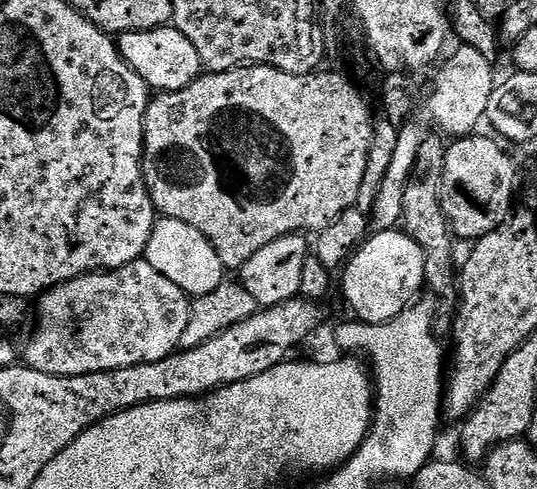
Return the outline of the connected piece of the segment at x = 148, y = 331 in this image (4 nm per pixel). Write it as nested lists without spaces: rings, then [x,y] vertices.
[[[144,260],[132,262],[118,270],[103,270],[72,278],[46,290],[38,302],[41,303],[35,306],[37,327],[25,350],[23,346],[23,362],[35,372],[60,378],[131,368],[135,364],[158,362],[169,357],[180,347],[183,332],[187,332],[191,309],[190,295],[171,284],[167,276],[155,272],[155,268]]]

